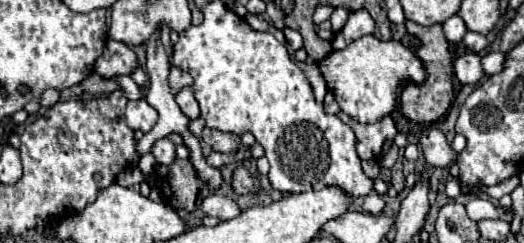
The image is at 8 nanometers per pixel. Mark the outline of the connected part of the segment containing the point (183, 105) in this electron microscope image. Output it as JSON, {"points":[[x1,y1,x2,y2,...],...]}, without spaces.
{"points":[[184,87,180,93,176,93,176,103,180,105,180,109,184,111,186,117,190,117,190,119,198,119,200,117,198,101,194,99,194,93,192,93,190,87]]}

